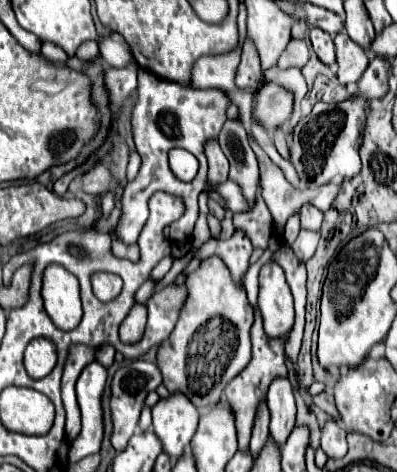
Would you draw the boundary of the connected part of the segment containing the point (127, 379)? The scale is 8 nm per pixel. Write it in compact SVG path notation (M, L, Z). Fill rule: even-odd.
M133 360L129 366L121 366L117 370L117 374L113 376L113 382L111 382L111 392L113 392L113 396L111 396L111 412L113 412L111 444L117 452L121 452L129 444L131 436L135 434L145 396L149 392L157 390L157 386L161 386L161 384L163 384L161 370L157 368L157 364L151 364L151 362L145 362L145 360Z

